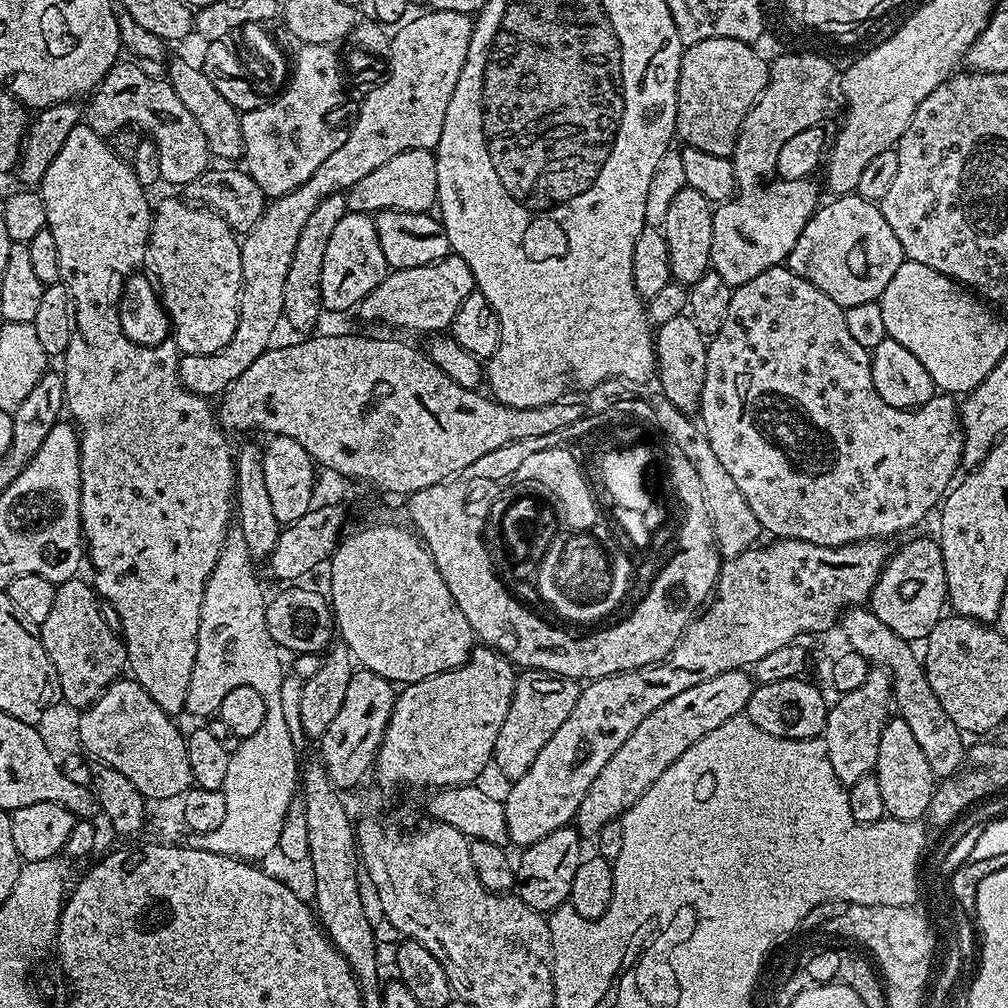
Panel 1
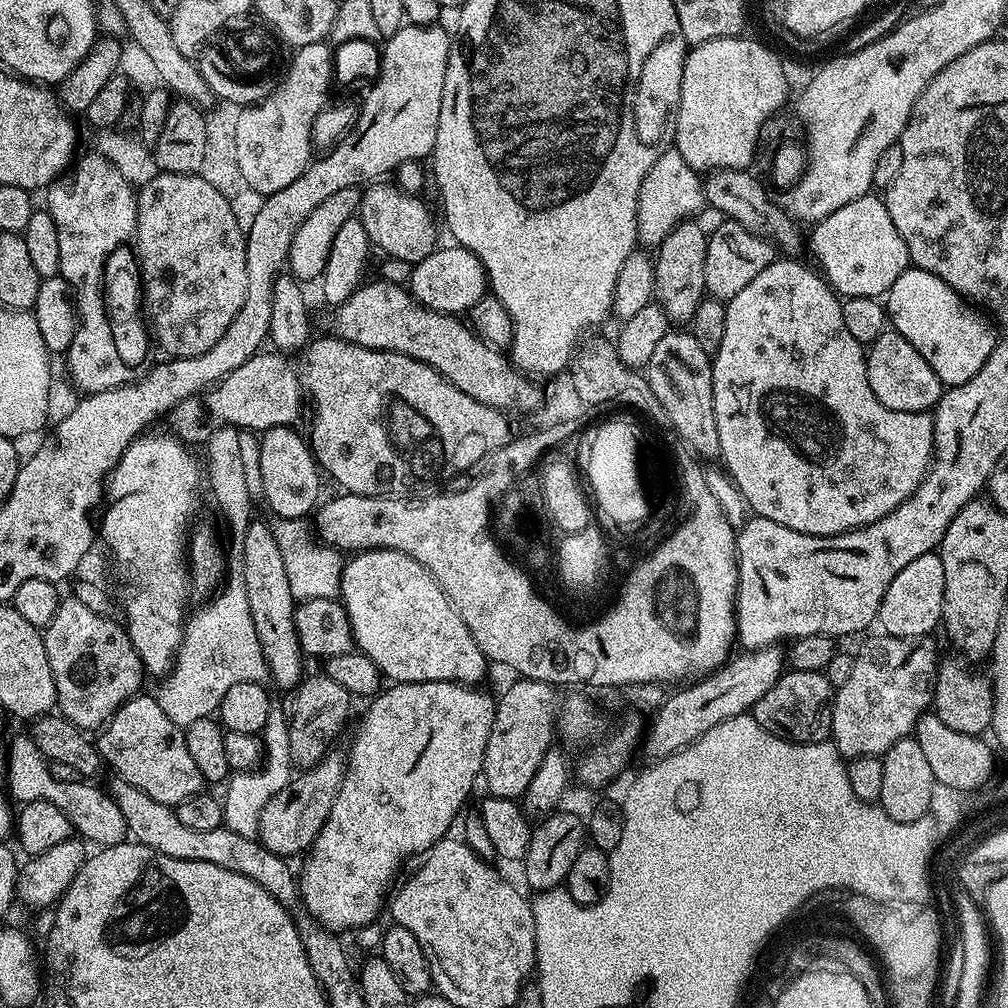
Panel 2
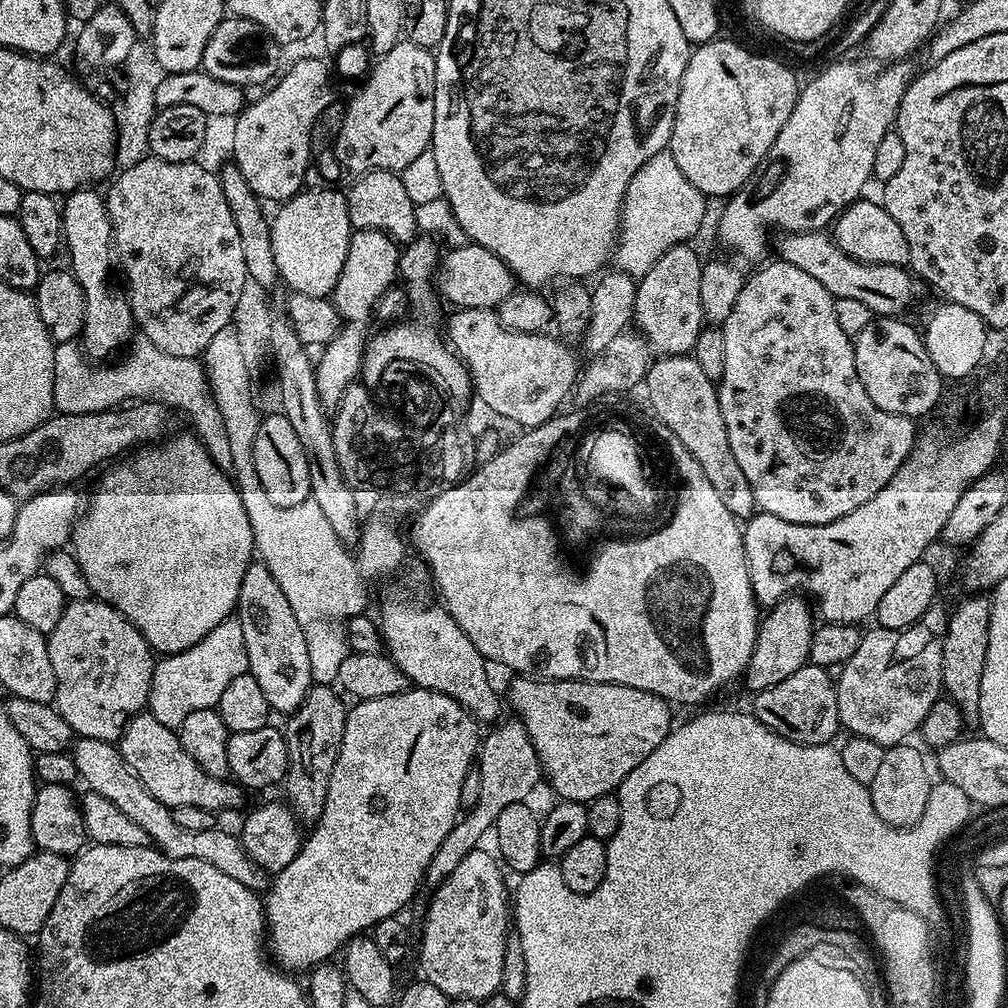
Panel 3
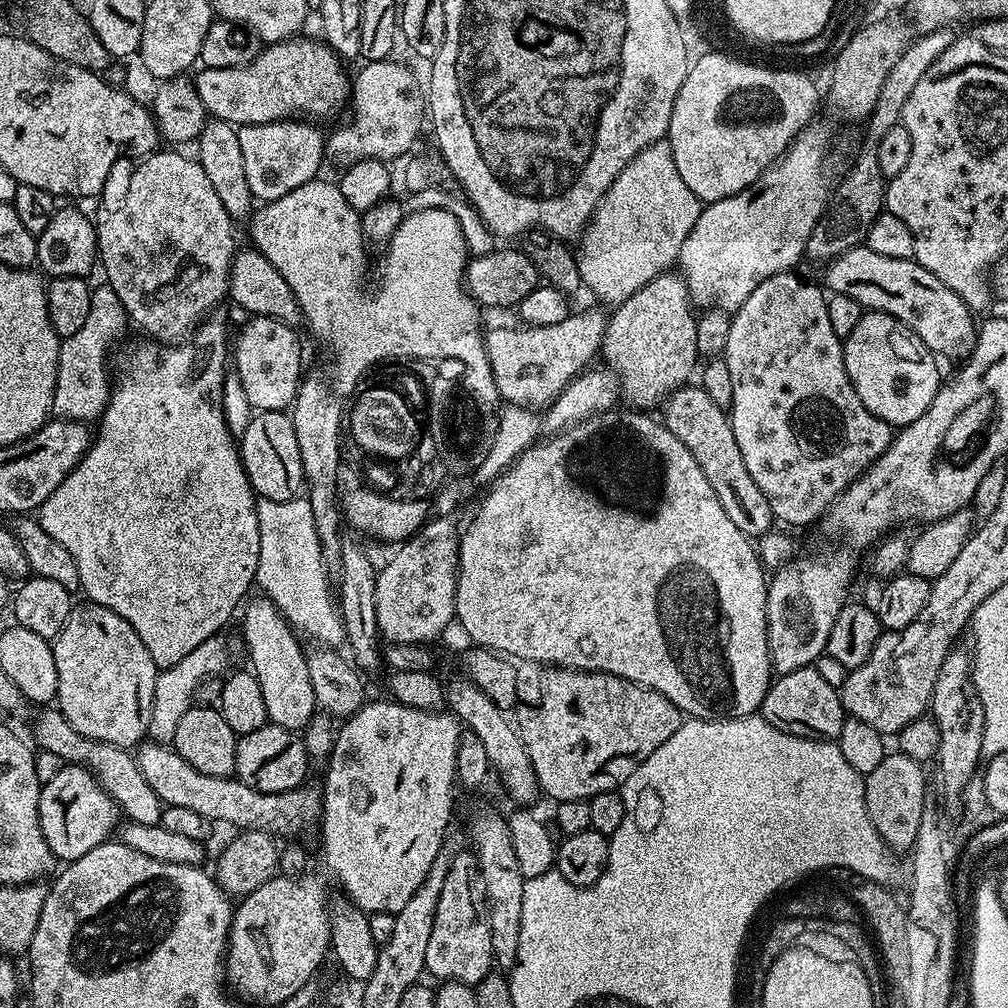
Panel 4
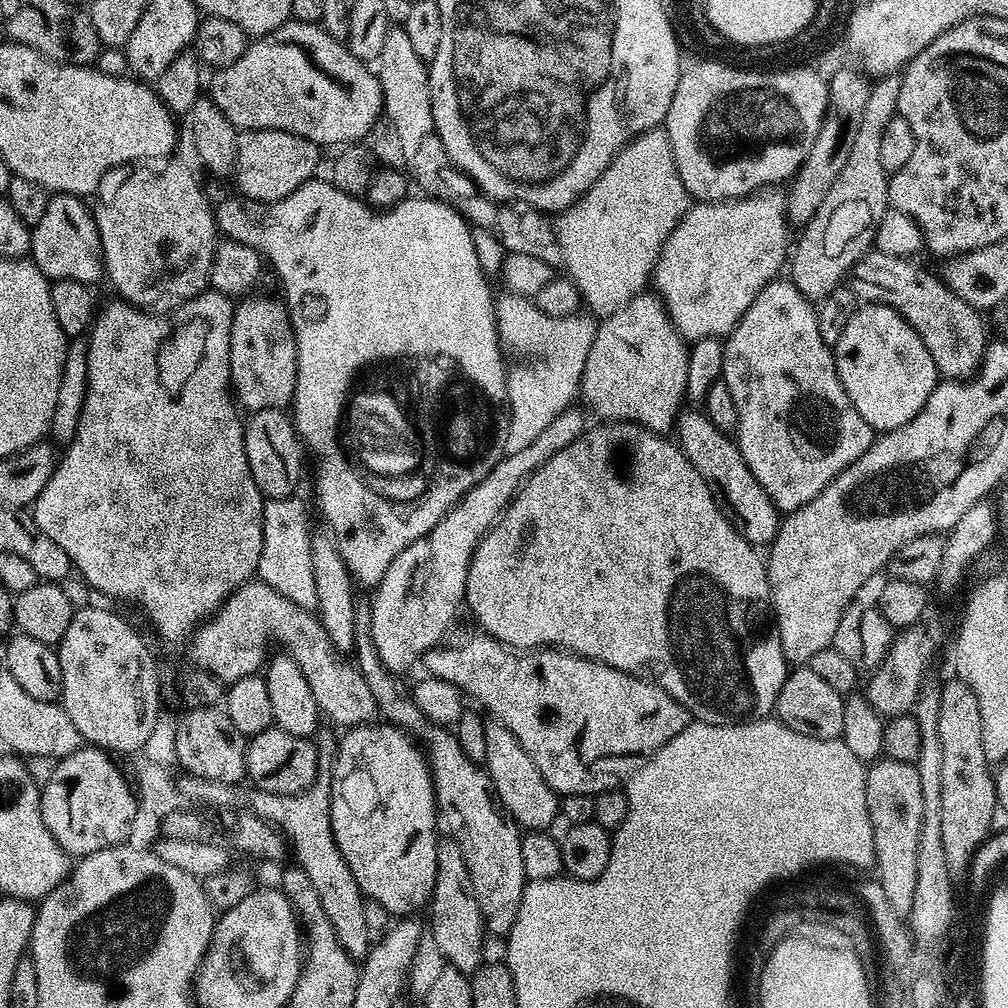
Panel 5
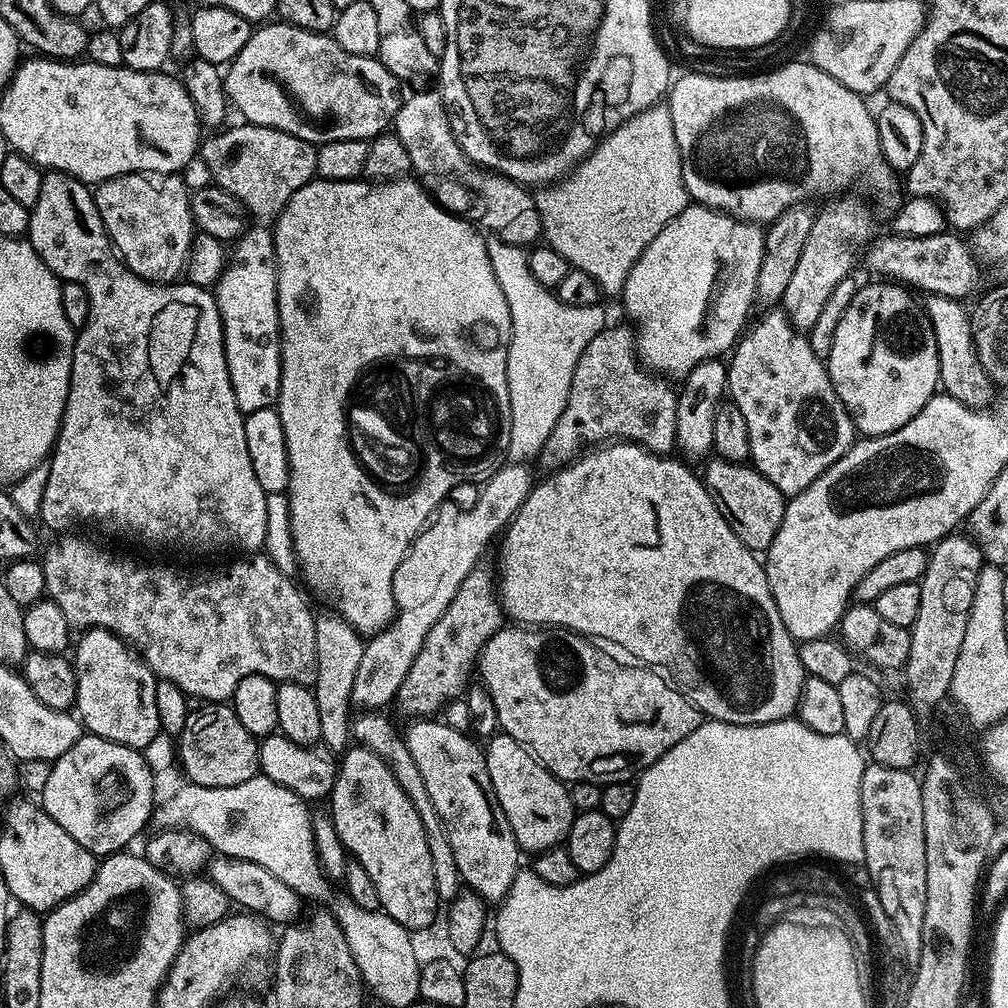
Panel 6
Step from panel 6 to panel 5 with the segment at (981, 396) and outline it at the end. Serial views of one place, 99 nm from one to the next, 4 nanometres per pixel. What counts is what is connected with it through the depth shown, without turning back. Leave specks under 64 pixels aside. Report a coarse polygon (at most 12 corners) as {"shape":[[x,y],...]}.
{"shape":[[867,252],[852,268],[861,301],[889,304],[944,380],[984,363],[983,315],[939,275]]}

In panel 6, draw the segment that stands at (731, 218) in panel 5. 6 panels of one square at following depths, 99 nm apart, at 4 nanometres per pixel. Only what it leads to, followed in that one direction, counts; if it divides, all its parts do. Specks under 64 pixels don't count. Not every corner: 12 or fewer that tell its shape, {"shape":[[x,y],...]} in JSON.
{"shape":[[695,202],[622,293],[645,368],[731,353],[764,233]]}

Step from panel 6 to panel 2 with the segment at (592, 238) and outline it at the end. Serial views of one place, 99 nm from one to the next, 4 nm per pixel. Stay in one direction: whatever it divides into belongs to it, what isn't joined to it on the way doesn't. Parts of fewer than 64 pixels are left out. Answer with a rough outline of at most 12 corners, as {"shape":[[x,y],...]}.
{"shape":[[668,149],[638,194],[639,243],[705,207],[704,181]]}

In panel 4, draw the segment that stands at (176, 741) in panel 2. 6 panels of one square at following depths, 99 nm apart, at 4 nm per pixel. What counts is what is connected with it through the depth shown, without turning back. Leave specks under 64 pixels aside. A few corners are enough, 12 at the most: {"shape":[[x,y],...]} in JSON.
{"shape":[[167,744],[136,765],[164,806],[236,830],[300,838],[322,820],[319,787],[259,792],[202,774]]}

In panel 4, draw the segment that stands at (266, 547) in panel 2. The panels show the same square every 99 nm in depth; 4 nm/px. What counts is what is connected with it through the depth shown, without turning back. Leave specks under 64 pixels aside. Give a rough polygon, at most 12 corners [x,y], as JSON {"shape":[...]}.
{"shape":[[263,594],[242,608],[269,721],[299,733],[318,712],[306,648]]}

